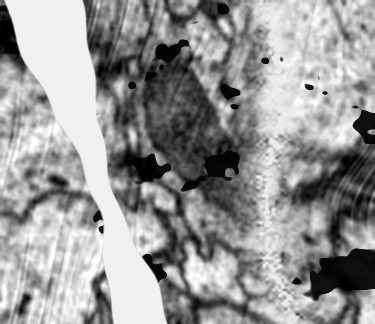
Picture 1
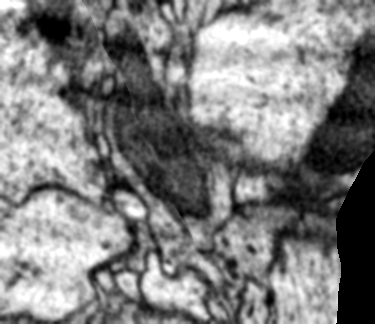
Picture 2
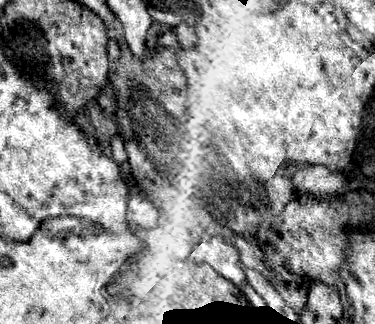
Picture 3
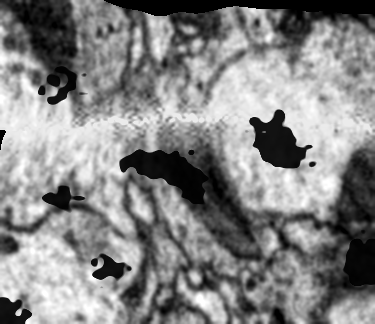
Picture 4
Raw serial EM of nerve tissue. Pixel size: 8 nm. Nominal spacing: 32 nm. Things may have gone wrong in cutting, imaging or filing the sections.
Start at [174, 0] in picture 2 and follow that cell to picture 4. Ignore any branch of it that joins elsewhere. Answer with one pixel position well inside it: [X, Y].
[198, 43]

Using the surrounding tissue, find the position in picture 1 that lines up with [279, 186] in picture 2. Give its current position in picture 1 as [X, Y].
[338, 174]

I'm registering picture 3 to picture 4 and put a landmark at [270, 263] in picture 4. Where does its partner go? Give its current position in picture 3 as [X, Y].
[284, 218]

